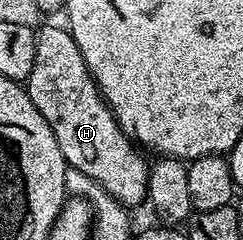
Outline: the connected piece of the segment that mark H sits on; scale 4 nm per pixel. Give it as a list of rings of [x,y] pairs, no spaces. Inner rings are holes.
[[[49,24],[46,28],[38,27],[35,38],[35,66],[31,66],[31,74],[27,81],[27,91],[31,102],[35,102],[35,110],[47,118],[47,126],[51,126],[51,134],[55,134],[55,142],[59,142],[59,150],[63,150],[66,165],[87,174],[107,192],[114,196],[125,208],[134,210],[146,203],[149,187],[149,164],[140,156],[138,145],[129,139],[121,129],[115,114],[109,108],[105,97],[97,88],[97,83],[89,72],[87,62],[71,35],[68,27]]]

